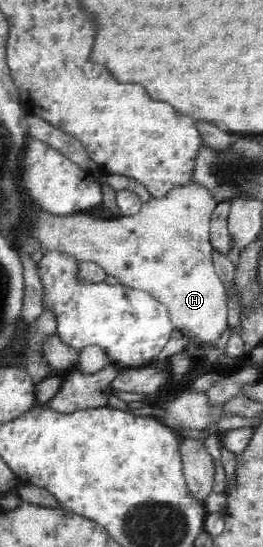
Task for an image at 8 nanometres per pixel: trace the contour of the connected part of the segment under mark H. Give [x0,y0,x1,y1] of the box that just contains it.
[31,182,228,342]

